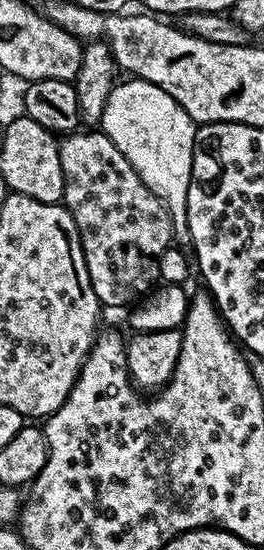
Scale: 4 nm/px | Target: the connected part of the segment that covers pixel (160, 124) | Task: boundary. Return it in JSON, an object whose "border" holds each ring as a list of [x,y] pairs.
{"border":[[[126,79],[126,82],[115,84],[107,99],[107,105],[104,107],[103,115],[100,122],[101,132],[108,135],[108,139],[112,139],[112,143],[116,143],[116,147],[120,147],[120,151],[124,155],[124,159],[128,159],[128,163],[132,163],[132,167],[140,175],[140,179],[144,179],[144,183],[151,191],[156,194],[160,200],[168,207],[170,218],[174,221],[174,241],[179,246],[186,247],[190,245],[190,232],[188,231],[188,223],[186,222],[186,204],[188,203],[188,187],[190,186],[190,176],[192,175],[192,155],[194,154],[194,131],[196,122],[188,115],[188,111],[184,111],[184,107],[180,107],[180,103],[176,103],[176,99],[172,99],[172,95],[168,95],[168,91],[164,91],[160,87],[156,87],[147,81],[137,79]]]}

